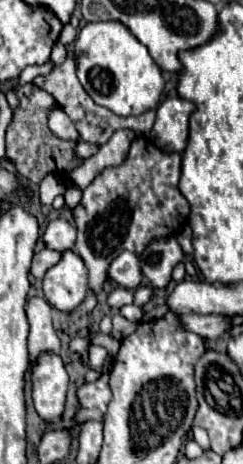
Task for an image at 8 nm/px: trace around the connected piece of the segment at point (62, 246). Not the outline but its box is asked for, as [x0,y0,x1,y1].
[43,219,77,251]

